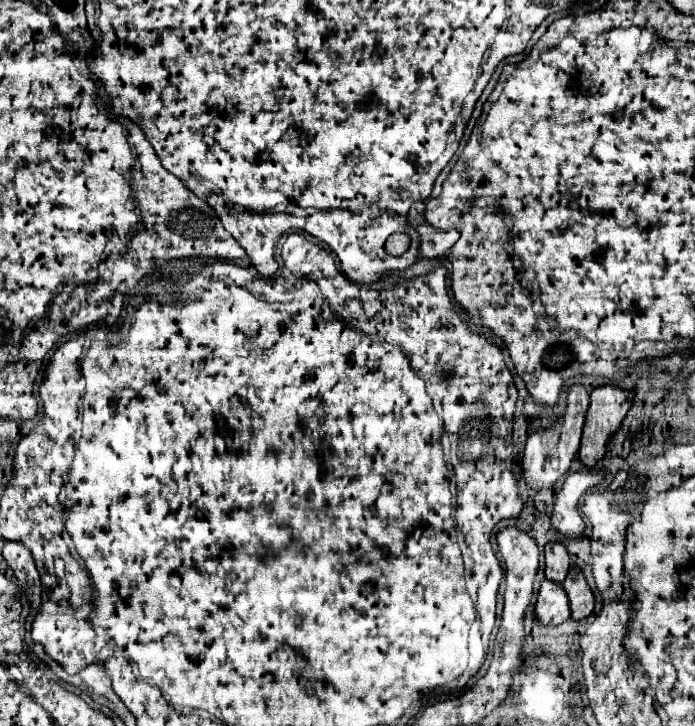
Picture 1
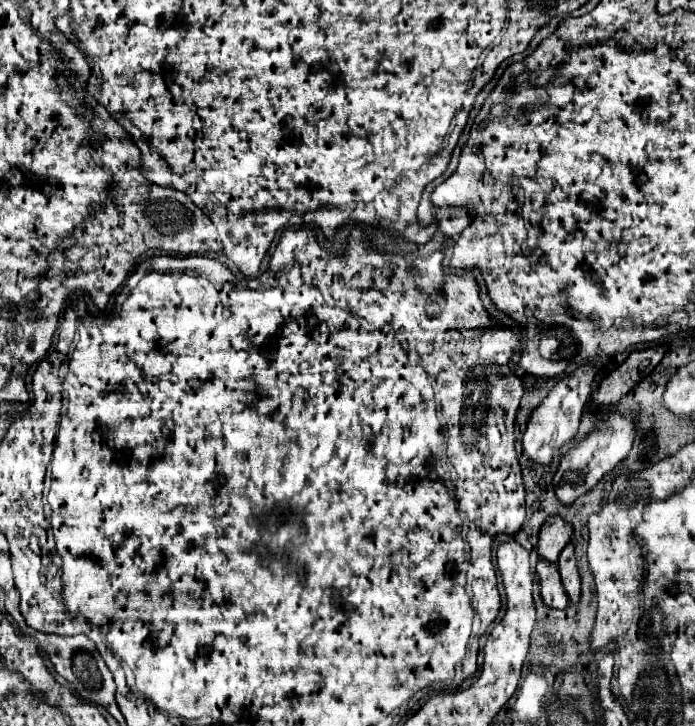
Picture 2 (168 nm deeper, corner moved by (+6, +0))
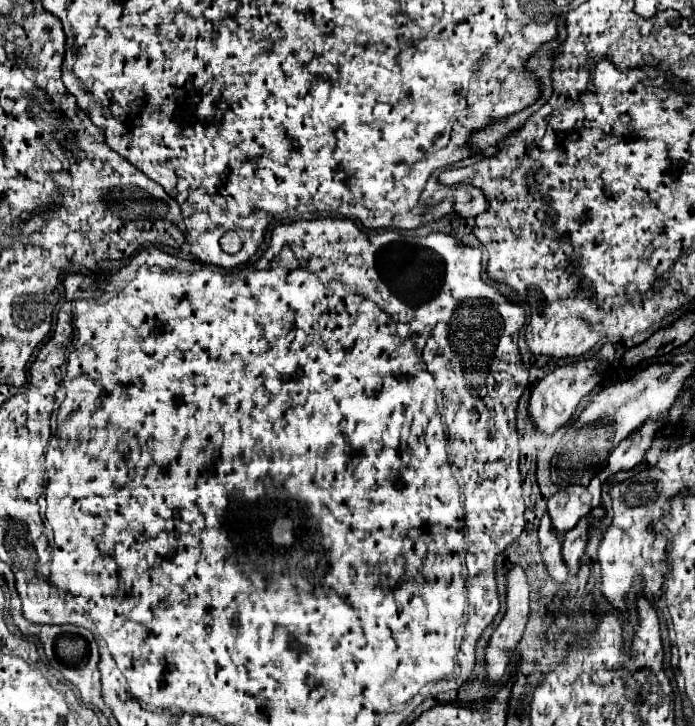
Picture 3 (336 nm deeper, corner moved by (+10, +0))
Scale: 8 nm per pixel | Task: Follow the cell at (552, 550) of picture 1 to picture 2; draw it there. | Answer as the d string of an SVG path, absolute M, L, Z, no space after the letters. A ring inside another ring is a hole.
M550 516L538 536L538 554L542 560L556 564L562 548L570 542L572 526L564 522L560 516Z

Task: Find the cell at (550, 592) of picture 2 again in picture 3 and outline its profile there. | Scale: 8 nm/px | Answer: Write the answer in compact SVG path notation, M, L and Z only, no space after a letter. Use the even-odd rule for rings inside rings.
M548 514L542 516L540 522L540 552L544 558L544 564L548 568L548 574L556 580L556 582L564 582L568 578L568 568L564 564L562 558L562 544L560 544L560 536L554 530L554 524L550 520Z

